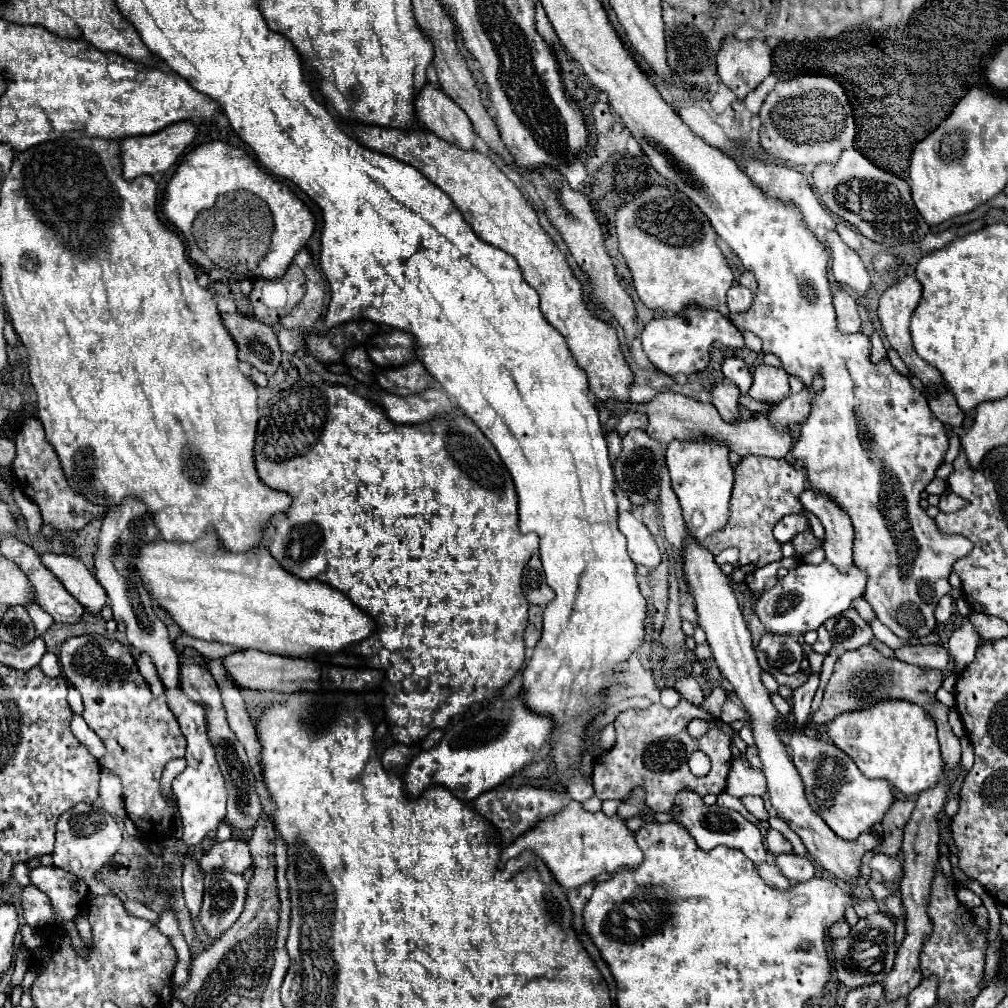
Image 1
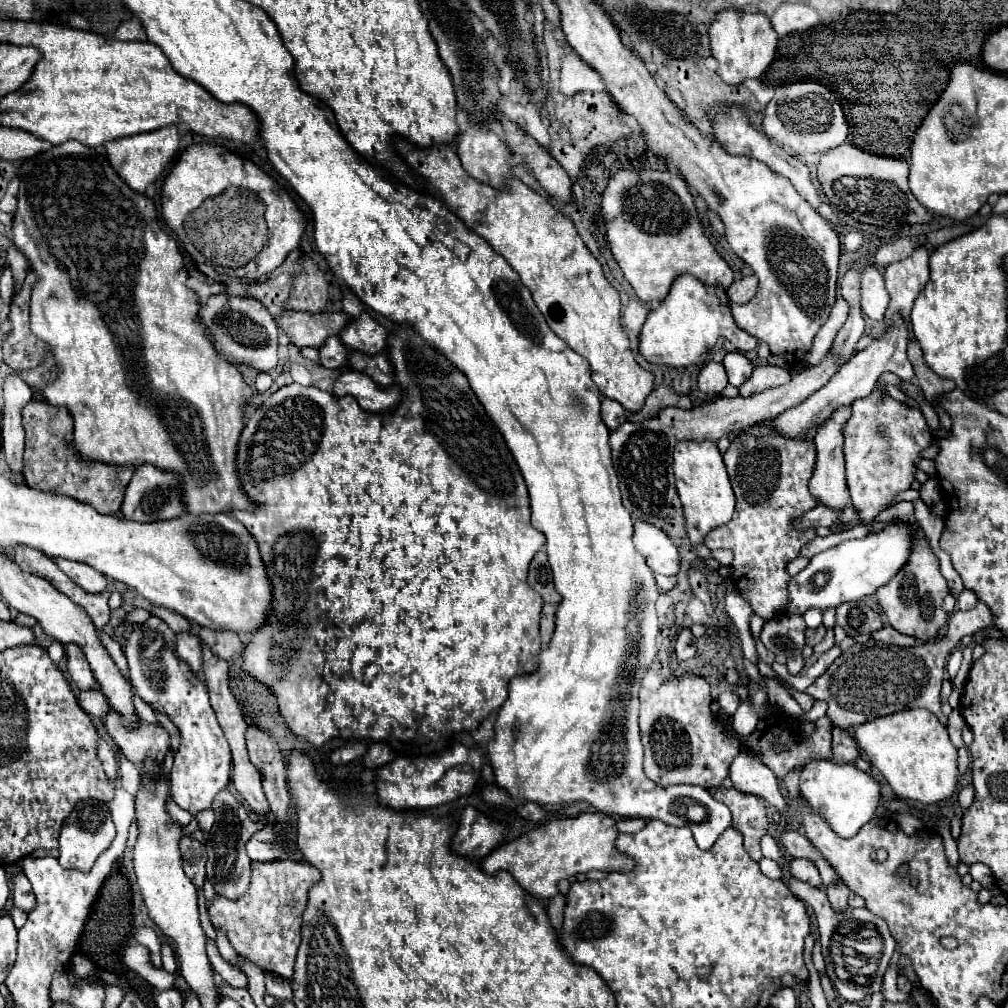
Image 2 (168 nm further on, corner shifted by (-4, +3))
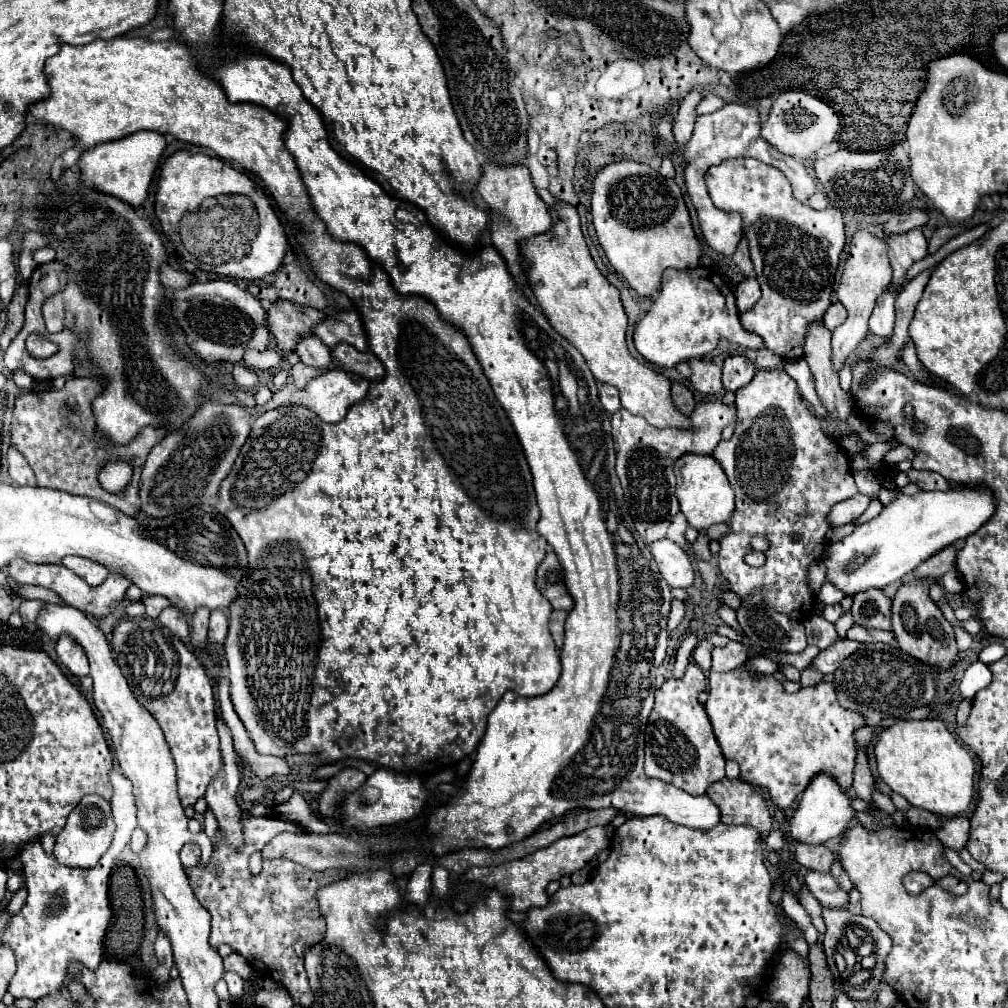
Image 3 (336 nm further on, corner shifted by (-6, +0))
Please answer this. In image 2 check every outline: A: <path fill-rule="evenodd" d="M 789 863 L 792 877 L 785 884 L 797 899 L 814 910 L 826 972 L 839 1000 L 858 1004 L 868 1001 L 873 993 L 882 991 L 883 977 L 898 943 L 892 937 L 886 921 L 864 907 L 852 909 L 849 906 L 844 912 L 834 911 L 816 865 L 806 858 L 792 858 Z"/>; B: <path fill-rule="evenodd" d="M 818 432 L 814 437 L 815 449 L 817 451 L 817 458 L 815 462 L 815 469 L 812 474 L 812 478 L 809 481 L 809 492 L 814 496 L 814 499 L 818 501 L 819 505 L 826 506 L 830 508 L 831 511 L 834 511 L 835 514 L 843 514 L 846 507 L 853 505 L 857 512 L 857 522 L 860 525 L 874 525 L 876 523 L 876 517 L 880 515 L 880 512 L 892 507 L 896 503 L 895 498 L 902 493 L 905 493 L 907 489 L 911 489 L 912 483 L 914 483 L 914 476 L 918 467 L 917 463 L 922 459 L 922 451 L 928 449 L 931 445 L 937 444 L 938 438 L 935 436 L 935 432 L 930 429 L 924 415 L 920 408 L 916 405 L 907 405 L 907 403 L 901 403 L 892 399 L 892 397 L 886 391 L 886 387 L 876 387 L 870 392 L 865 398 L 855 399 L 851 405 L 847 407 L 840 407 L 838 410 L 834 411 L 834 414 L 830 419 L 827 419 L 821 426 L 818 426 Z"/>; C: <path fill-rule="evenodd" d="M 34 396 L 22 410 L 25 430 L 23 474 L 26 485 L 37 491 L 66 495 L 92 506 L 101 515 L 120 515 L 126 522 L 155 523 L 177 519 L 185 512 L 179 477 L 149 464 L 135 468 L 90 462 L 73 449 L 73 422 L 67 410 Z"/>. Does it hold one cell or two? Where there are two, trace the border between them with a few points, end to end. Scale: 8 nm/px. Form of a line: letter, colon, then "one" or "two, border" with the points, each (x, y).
A: two, border (792, 876), (796, 876), (814, 886), (822, 886)
B: two, border (849, 406), (849, 414), (842, 424), (842, 451), (846, 484), (852, 504)
C: two, border (135, 468), (125, 487), (119, 514)

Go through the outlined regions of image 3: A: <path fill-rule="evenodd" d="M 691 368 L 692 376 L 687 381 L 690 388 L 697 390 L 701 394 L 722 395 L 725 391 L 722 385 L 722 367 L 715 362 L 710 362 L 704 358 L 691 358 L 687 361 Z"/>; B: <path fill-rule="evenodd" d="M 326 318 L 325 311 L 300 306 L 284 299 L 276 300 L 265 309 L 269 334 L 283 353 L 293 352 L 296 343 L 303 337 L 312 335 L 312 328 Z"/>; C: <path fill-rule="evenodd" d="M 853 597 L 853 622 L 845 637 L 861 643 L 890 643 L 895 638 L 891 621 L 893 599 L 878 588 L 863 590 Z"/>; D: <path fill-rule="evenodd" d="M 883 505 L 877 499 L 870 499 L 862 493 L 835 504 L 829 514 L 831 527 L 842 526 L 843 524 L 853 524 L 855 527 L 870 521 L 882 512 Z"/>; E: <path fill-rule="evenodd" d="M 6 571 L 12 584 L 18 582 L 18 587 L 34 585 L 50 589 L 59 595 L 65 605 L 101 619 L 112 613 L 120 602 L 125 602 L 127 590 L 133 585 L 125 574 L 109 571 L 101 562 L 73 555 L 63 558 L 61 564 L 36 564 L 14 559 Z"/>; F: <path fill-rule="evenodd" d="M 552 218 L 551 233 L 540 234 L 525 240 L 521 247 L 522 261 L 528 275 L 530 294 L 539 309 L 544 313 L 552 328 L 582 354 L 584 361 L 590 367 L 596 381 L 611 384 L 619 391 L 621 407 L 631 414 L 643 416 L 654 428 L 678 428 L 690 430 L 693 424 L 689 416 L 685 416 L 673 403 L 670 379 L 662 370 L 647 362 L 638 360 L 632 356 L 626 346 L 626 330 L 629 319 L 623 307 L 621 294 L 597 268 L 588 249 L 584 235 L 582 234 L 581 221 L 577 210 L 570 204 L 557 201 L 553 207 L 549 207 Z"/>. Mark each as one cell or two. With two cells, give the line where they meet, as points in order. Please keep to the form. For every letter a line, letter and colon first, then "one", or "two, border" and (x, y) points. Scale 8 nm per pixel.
A: one
B: one
C: two, border (851, 624), (857, 623), (891, 631)
D: two, border (871, 499), (865, 509), (851, 523)
E: two, border (60, 564), (71, 569), (91, 585), (96, 585), (102, 581), (110, 571)
F: one

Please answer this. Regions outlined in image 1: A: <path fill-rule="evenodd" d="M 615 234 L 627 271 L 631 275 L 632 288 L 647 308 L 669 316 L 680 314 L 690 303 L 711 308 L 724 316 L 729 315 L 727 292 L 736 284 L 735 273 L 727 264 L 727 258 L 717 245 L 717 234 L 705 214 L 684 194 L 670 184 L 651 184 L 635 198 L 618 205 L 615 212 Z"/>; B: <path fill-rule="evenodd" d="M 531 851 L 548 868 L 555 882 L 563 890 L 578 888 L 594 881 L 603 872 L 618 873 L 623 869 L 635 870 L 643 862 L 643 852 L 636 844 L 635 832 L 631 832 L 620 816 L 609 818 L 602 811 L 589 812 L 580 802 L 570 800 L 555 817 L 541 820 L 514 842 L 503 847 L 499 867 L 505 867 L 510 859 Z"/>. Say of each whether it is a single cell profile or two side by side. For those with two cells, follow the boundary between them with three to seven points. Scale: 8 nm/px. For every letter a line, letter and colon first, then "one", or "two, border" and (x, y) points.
A: one
B: one

